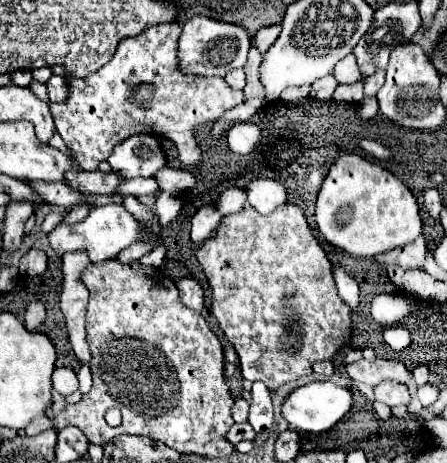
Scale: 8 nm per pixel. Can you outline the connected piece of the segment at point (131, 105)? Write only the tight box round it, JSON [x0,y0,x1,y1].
[50,23,244,171]

